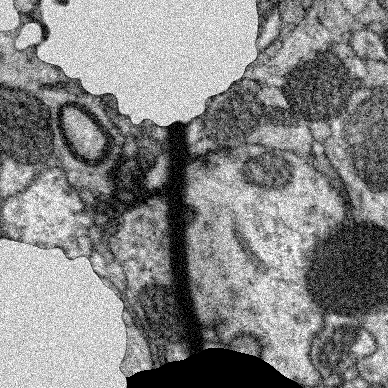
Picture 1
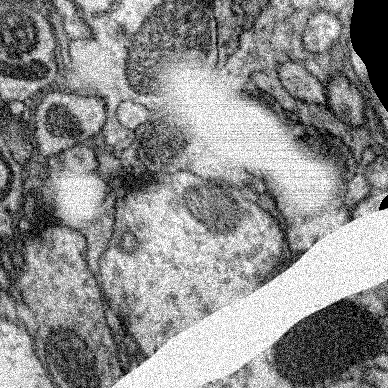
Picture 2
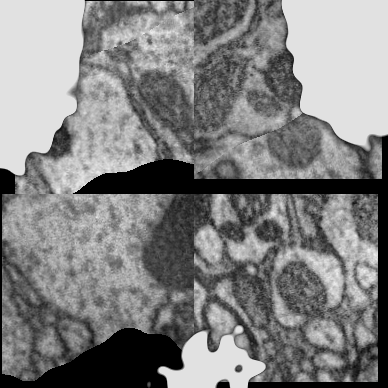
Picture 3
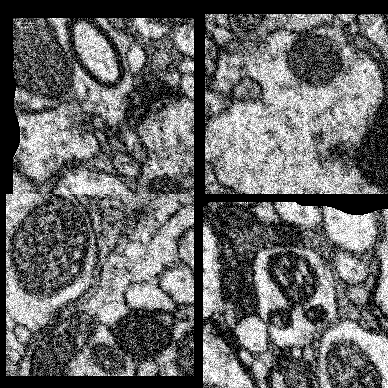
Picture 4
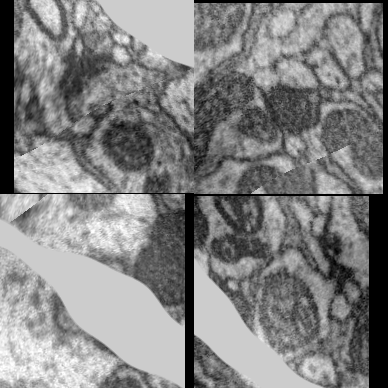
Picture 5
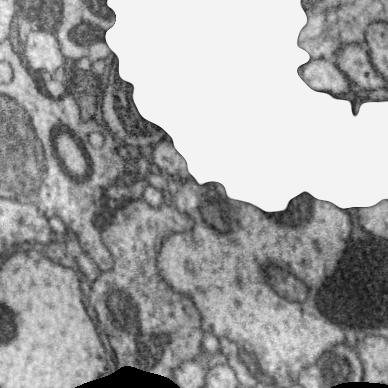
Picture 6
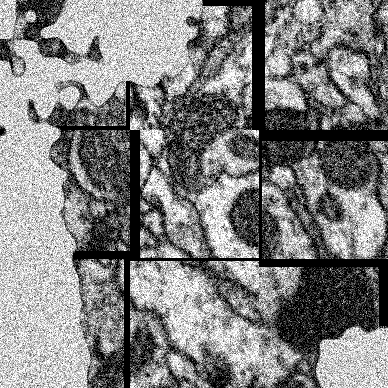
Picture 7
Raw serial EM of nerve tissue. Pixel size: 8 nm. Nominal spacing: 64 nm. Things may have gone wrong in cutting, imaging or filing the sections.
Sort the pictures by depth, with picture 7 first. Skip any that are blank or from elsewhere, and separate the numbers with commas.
7, 6, 5, 4, 3, 2, 1

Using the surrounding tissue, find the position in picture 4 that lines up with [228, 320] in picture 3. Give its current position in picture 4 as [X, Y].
[90, 28]

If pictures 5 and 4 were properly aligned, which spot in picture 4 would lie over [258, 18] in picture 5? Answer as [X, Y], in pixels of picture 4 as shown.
[99, 251]

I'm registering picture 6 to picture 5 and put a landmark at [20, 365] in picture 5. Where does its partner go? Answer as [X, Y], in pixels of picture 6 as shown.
[243, 324]

